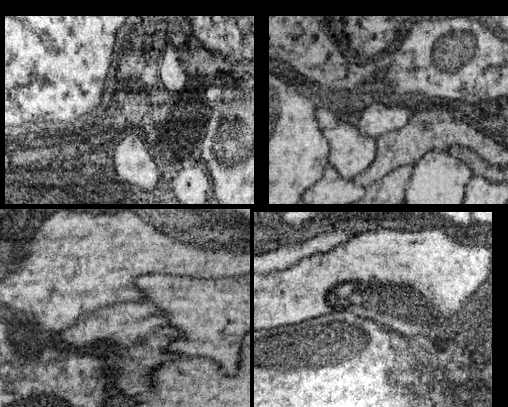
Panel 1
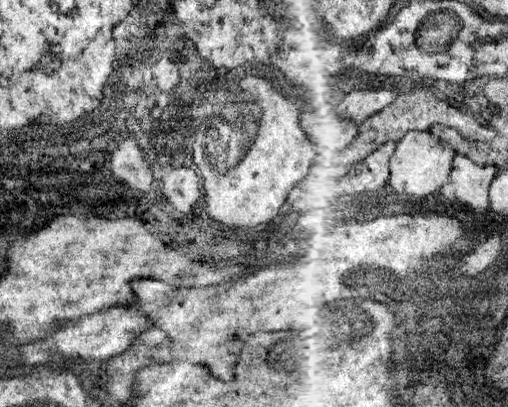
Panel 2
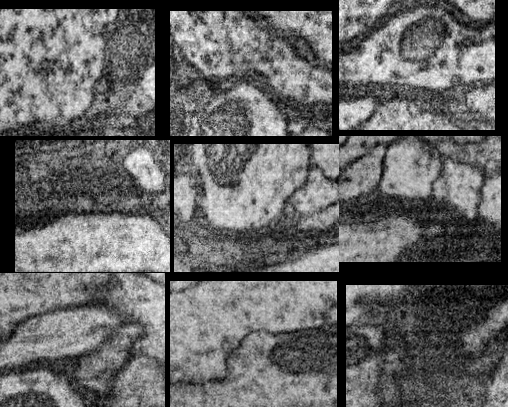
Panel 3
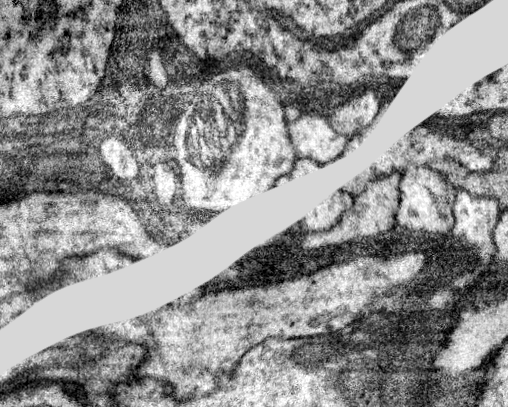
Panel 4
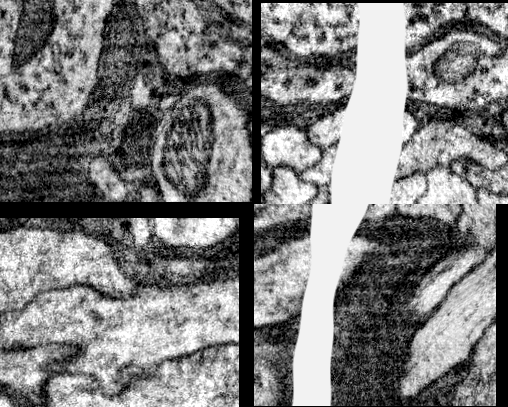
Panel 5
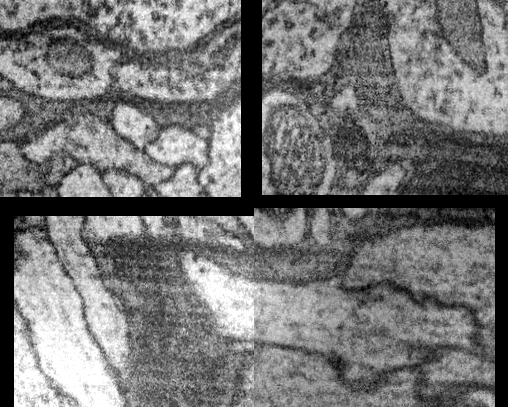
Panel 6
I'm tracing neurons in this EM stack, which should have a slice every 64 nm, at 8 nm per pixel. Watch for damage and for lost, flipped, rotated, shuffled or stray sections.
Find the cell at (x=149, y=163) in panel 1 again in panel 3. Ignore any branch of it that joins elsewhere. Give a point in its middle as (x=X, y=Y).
(x=143, y=167)

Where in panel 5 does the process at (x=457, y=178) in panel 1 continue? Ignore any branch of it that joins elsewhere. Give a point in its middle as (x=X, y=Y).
(x=452, y=199)

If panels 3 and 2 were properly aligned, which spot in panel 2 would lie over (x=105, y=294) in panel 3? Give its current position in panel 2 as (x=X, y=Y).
(x=110, y=301)

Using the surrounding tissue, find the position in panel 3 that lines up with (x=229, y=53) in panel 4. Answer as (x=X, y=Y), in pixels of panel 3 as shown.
(x=232, y=80)

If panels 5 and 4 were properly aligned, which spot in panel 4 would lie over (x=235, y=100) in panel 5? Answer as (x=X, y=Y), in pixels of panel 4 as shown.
(x=262, y=92)

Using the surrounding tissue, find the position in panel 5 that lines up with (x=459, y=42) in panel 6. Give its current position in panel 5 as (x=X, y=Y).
(x=36, y=47)

